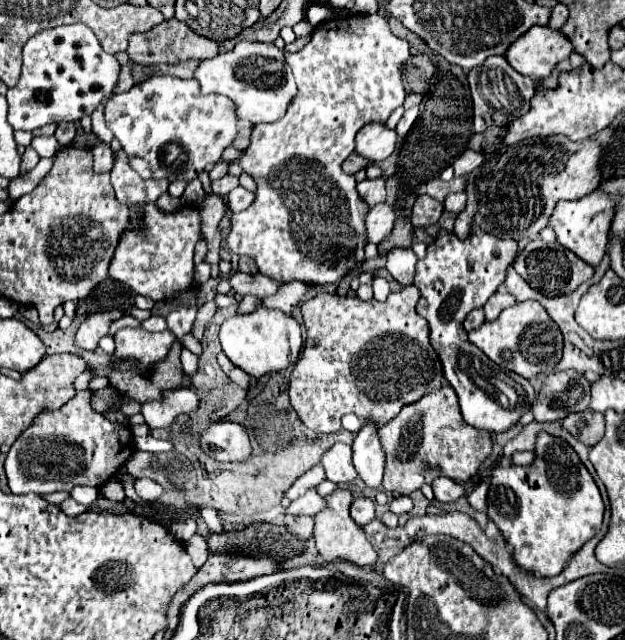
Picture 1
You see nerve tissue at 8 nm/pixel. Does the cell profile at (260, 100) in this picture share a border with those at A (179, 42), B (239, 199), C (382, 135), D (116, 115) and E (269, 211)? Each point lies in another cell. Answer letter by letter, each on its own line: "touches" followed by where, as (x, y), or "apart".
A: touches (210, 57)
B: apart
C: apart
D: touches (218, 93)
E: touches (292, 97)

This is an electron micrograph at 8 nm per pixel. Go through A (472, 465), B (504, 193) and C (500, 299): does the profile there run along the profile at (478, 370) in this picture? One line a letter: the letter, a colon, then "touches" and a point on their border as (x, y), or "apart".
A: touches (461, 412)
B: touches (484, 230)
C: touches (488, 299)

